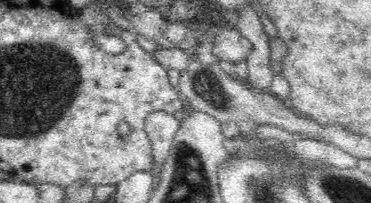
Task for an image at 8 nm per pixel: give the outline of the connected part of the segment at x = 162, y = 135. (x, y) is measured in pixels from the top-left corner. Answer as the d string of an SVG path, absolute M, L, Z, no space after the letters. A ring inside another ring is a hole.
M152 111L146 117L146 133L151 142L154 168L162 169L164 161L169 157L175 133L181 121L168 115L165 111Z

